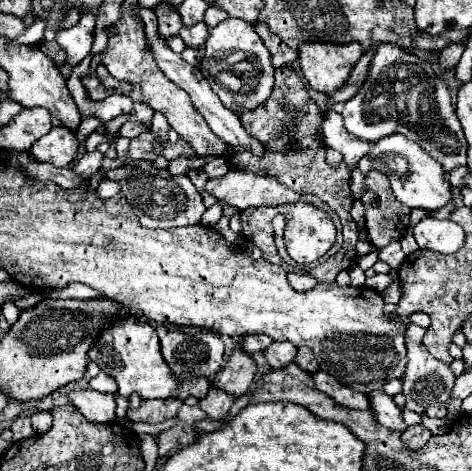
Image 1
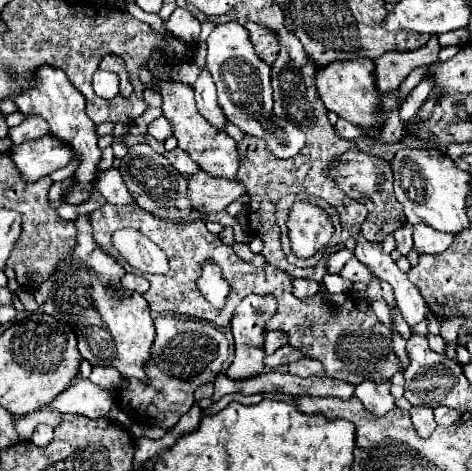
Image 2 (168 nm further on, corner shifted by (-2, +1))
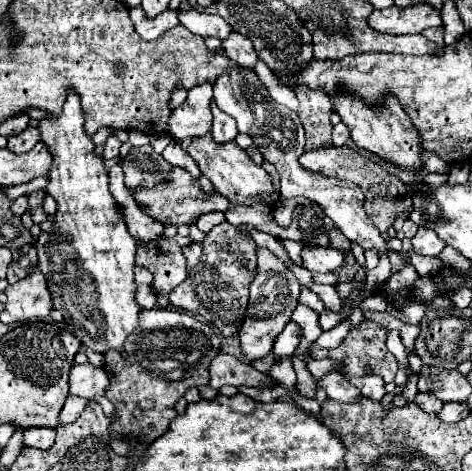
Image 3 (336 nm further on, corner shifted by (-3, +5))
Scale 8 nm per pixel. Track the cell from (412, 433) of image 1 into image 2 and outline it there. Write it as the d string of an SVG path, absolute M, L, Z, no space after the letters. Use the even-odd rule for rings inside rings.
M412 407L410 409L410 417L412 417L412 423L414 423L414 431L426 439L434 433L436 429L436 421L434 421L434 415L432 415L432 409L424 409L424 407Z

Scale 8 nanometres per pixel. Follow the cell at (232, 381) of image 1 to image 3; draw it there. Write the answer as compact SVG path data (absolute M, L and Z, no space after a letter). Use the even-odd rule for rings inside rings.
M259 247L259 273L251 283L251 297L249 297L251 303L247 307L247 319L239 331L241 349L249 361L261 359L273 349L277 335L291 321L291 315L299 303L299 293L301 293L301 283L285 267L285 263L279 257L275 257L269 249Z

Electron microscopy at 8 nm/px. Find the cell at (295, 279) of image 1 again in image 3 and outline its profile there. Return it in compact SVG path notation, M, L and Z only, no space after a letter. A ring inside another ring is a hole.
M303 287L301 297L299 297L299 303L301 303L301 305L305 305L305 307L309 307L309 309L313 309L315 313L321 313L321 311L325 309L323 301L321 301L321 299L311 291L311 289L307 289L307 287Z

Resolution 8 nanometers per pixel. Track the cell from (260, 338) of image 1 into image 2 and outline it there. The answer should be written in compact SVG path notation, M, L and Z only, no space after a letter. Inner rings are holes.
M266 331L266 335L264 335L264 353L272 355L284 343L288 343L288 339L282 331Z

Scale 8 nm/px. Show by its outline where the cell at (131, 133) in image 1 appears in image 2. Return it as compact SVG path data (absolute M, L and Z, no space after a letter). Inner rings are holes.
M158 117L158 119L154 119L154 121L148 125L148 133L150 133L154 139L164 141L166 137L172 135L172 131L170 131L170 123L166 123L164 117Z

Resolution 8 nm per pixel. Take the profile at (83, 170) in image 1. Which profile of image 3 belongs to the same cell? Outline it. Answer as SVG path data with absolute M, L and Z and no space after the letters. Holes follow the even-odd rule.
M109 135L109 137L107 137L107 143L105 143L105 153L103 153L103 157L105 157L105 159L115 159L115 157L119 157L119 147L121 147L121 141L119 141L115 135Z

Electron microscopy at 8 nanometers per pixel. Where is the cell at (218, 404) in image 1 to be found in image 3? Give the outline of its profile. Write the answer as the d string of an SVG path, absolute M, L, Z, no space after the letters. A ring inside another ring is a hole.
M227 353L215 355L215 359L211 361L211 367L209 367L209 373L211 373L209 385L213 389L219 389L223 385L263 387L263 385L271 383L271 379L265 373L259 373L249 363L237 359L235 355L227 355Z

